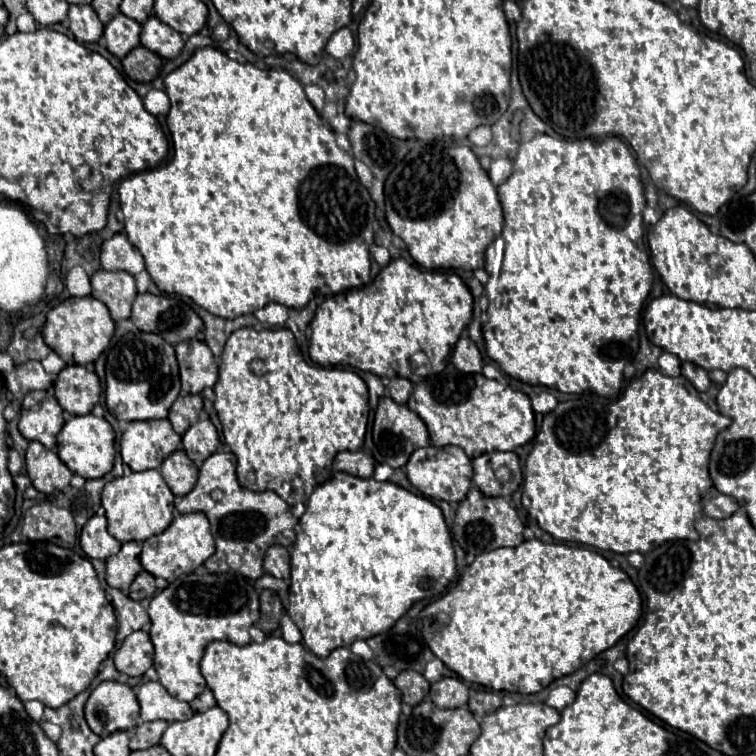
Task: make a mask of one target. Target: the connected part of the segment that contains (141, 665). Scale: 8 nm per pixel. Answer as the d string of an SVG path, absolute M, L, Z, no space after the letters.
M139 630L127 636L113 656L119 672L127 676L143 676L153 666L153 644L147 632Z

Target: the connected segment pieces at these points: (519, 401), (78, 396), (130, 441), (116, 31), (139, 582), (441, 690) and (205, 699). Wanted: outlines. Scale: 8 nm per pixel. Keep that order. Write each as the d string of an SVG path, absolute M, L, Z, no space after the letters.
M447 364L447 368L441 374L433 374L417 382L407 406L415 414L419 414L427 424L433 446L453 444L463 448L469 458L477 458L493 450L515 450L535 436L535 414L527 394L513 390L511 386L501 384L497 380L489 380L483 374L463 374L453 364Z
M79 364L63 368L55 380L55 398L69 414L89 414L99 402L99 394L97 374Z
M145 420L145 422L129 422L123 438L121 438L121 458L133 472L159 468L161 462L177 450L181 436L171 428L169 420Z
M117 14L107 26L105 26L105 40L107 40L107 50L123 58L127 52L131 52L135 46L139 46L139 34L141 34L141 24Z
M141 570L137 574L137 578L133 580L131 588L129 588L129 596L133 600L143 600L143 598L153 598L155 596L155 578L147 572L147 570Z
M441 678L431 684L429 698L439 708L465 708L469 700L469 688L459 678Z
M205 688L203 694L199 694L199 696L191 702L191 708L193 708L193 712L205 712L205 710L213 708L215 704L217 704L217 700L213 698L213 692L211 692L209 688Z

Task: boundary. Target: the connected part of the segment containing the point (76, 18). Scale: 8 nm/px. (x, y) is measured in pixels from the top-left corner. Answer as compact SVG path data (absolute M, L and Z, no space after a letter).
M89 4L71 6L69 20L71 20L69 30L79 42L97 42L103 36L103 22Z

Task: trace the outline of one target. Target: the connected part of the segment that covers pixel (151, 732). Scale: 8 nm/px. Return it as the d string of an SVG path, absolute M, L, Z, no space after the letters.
M155 720L155 722L141 722L129 742L131 750L143 750L143 748L151 748L155 744L159 744L165 728L169 724L165 720Z

